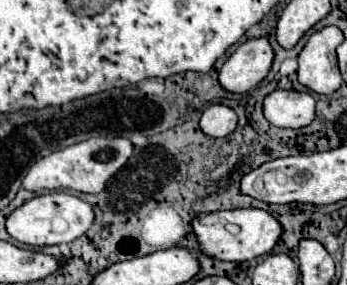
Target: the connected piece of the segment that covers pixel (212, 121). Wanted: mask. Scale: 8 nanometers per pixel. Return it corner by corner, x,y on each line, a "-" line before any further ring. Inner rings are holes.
212,104
200,118
200,128
212,138
228,136
236,128
236,112
224,104

